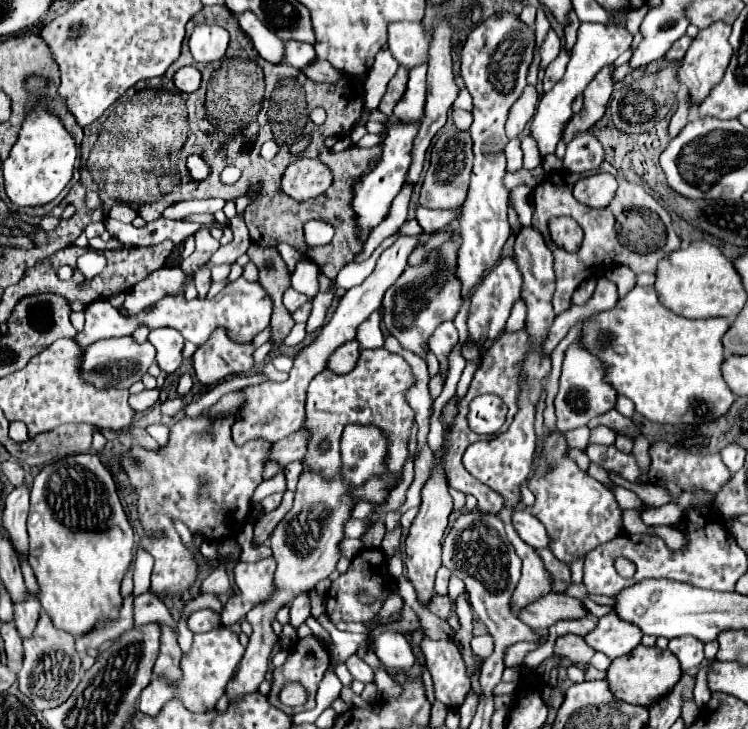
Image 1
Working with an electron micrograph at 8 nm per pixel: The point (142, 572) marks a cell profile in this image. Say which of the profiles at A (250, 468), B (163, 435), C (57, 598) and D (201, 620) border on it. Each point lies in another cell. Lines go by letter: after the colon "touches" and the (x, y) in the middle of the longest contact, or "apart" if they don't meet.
A: touches (152, 564)
B: apart
C: touches (134, 555)
D: apart

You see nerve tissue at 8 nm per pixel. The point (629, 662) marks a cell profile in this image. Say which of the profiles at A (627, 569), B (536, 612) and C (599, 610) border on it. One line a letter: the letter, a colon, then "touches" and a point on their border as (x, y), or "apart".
A: apart
B: apart
C: apart

